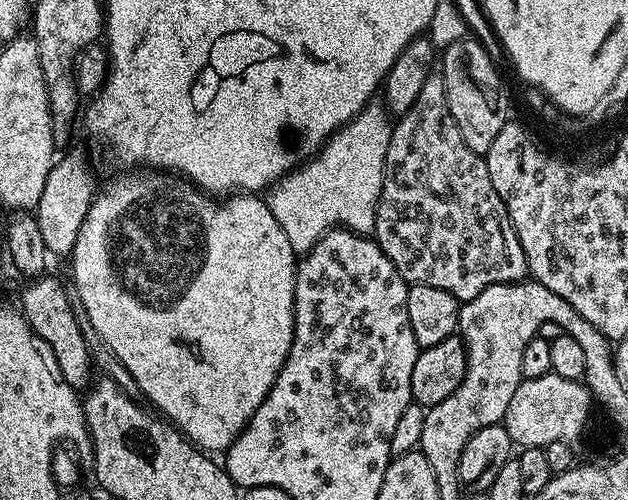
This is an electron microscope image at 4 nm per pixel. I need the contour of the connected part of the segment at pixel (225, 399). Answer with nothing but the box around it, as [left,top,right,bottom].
[71,172,299,452]

